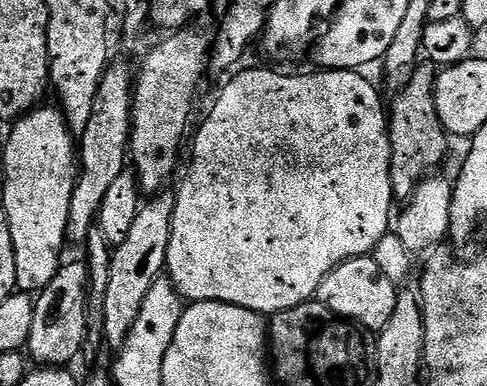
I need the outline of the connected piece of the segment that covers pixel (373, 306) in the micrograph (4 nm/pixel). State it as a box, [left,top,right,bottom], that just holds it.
[317,256,397,332]

